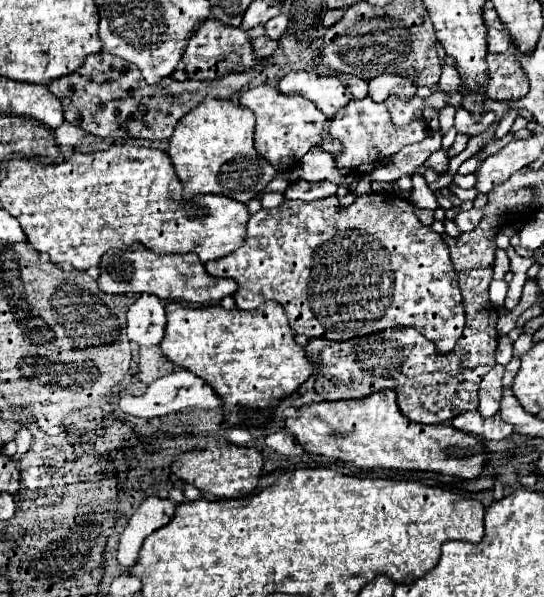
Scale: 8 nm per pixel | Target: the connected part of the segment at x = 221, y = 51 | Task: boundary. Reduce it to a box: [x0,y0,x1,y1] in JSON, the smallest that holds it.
[181,18,257,80]

